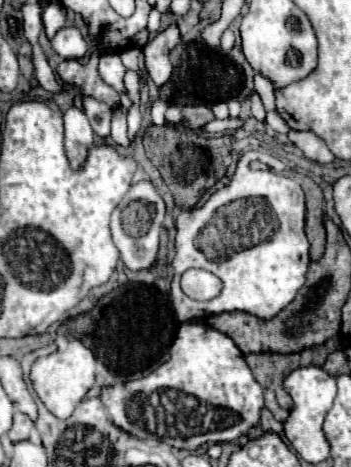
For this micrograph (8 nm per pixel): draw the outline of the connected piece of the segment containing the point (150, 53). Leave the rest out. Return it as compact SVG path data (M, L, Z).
M171 23L167 29L159 31L157 37L147 43L143 47L143 55L145 55L145 67L151 75L151 79L155 81L157 87L161 87L163 83L169 81L171 73L173 73L173 65L169 61L169 53L171 49L181 41L181 33L179 33L179 25Z

